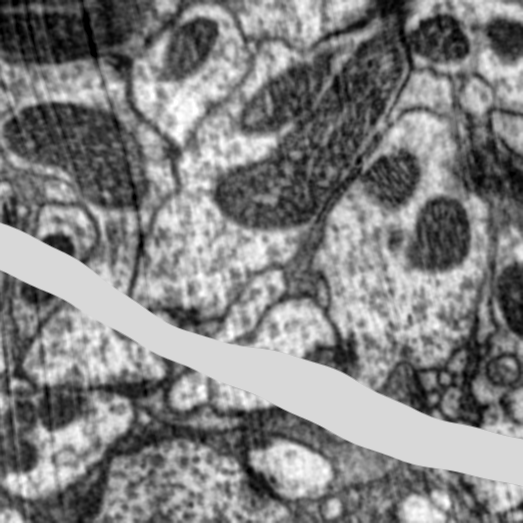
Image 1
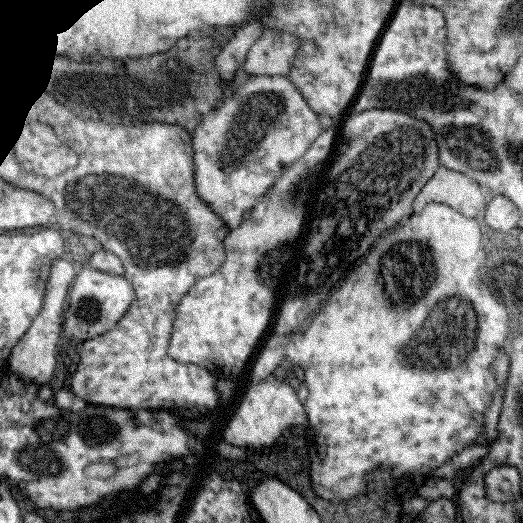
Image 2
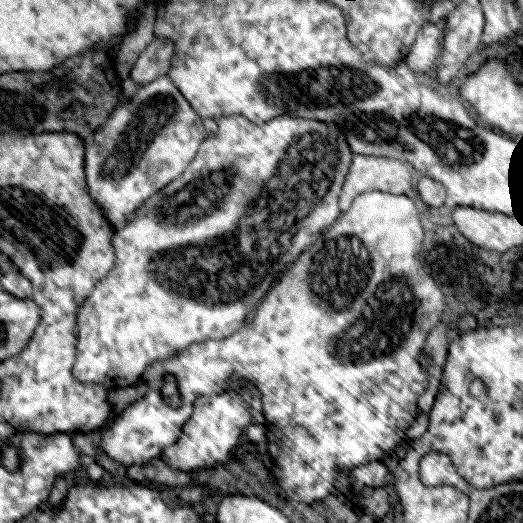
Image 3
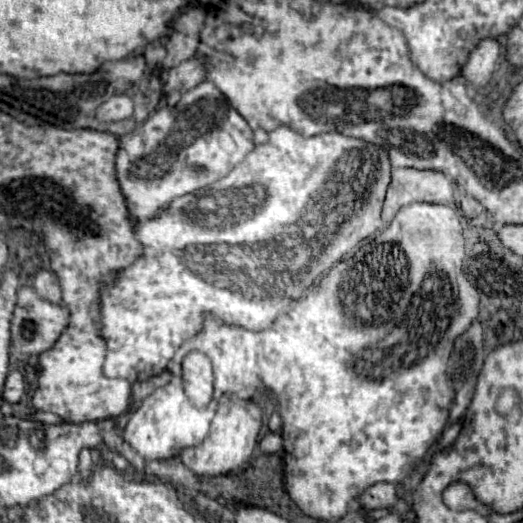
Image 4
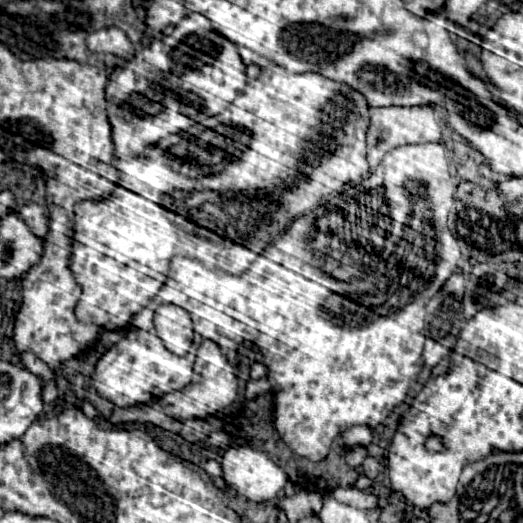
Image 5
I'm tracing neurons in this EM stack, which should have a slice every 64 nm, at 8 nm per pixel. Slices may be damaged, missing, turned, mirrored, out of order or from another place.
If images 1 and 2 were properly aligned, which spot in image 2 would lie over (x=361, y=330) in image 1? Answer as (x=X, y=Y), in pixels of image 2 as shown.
(x=332, y=424)

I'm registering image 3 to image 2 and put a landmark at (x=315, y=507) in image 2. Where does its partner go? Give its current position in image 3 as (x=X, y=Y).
(x=283, y=509)

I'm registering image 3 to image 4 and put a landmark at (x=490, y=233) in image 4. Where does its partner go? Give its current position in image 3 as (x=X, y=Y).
(x=452, y=217)

